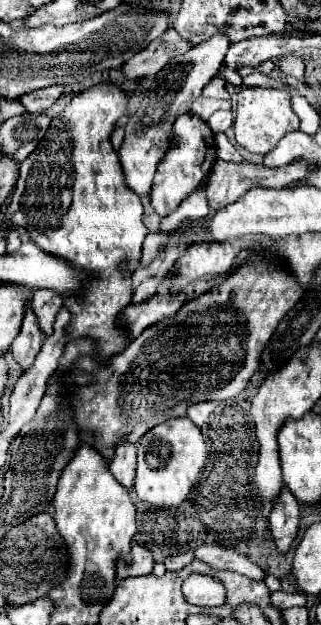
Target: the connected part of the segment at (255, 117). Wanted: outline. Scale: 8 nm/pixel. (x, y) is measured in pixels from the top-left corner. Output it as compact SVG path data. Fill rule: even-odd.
M245 87L237 93L237 117L235 117L235 139L241 147L251 153L269 153L277 143L291 131L299 129L299 119L291 111L291 93L285 90L262 87Z

